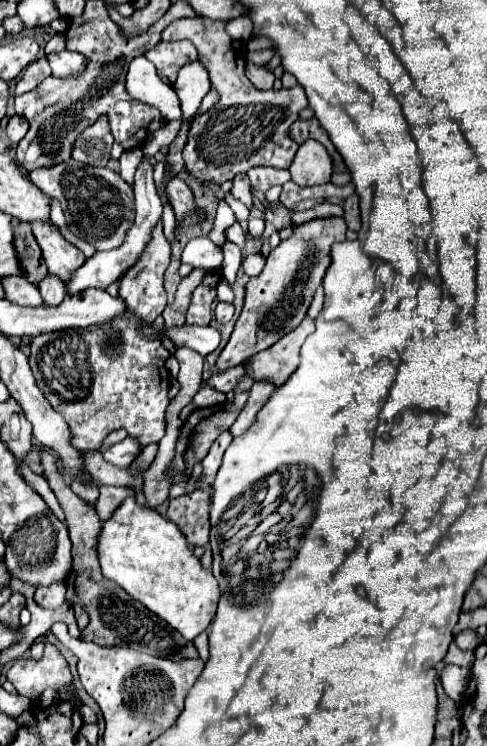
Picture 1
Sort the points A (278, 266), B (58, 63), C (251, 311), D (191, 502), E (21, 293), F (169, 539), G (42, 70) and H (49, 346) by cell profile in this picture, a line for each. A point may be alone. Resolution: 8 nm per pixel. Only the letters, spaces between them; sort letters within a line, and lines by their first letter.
A C
B
D
E
F
G
H

